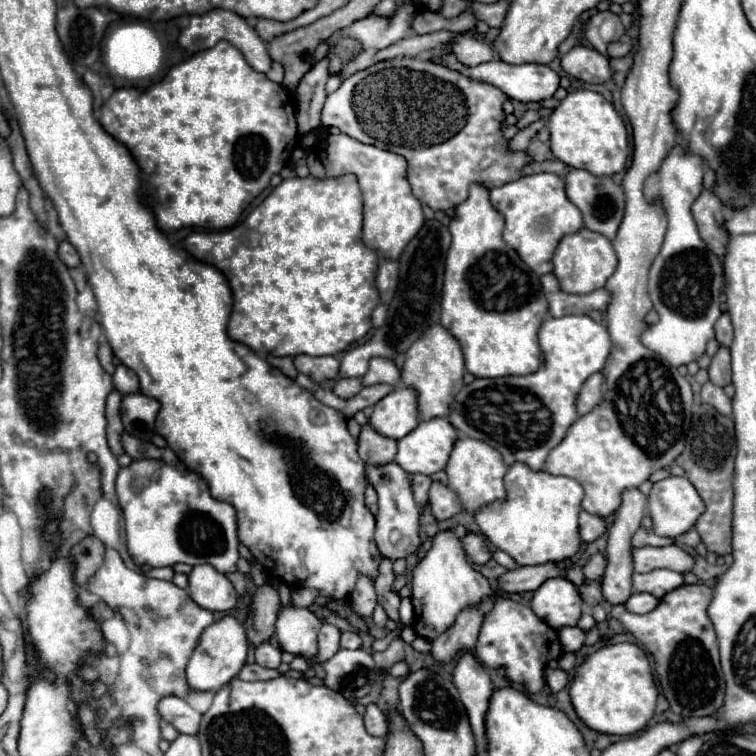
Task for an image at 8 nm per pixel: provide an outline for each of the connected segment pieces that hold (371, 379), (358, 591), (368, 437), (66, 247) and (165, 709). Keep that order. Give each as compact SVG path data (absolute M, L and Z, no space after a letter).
M372 358L370 360L370 370L364 374L362 384L372 386L372 384L392 384L396 386L400 382L400 370L392 360L386 358Z
M360 576L360 580L356 582L354 592L350 594L352 600L352 610L360 616L360 618L370 618L374 608L376 608L376 592L374 592L374 582L366 576Z
M364 426L358 436L358 454L366 466L384 466L396 458L396 442Z
M64 240L64 242L60 244L58 254L60 254L62 262L64 262L68 268L74 268L74 266L80 266L80 264L82 264L82 260L80 260L80 256L78 256L76 248L74 248L68 240Z
M166 696L158 704L160 716L170 722L180 734L196 734L200 728L202 716L182 698Z

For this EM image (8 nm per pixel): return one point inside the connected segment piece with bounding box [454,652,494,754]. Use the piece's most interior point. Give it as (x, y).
(475, 688)

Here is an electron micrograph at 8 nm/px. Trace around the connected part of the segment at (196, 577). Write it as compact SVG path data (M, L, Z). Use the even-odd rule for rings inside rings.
M208 564L194 566L188 580L190 580L188 592L190 592L192 600L196 604L200 604L200 608L210 610L214 614L236 608L238 594L234 590L234 586L230 584L230 580L224 574L216 572L212 566L208 566Z

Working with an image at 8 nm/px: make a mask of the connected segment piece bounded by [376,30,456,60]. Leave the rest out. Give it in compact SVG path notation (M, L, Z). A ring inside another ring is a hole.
M446 30L434 32L434 34L424 34L424 36L410 36L410 38L398 40L396 44L380 50L376 54L376 60L390 60L390 58L396 58L396 56L420 56L422 52L438 48L440 44L448 42L454 36L456 34L446 32Z

